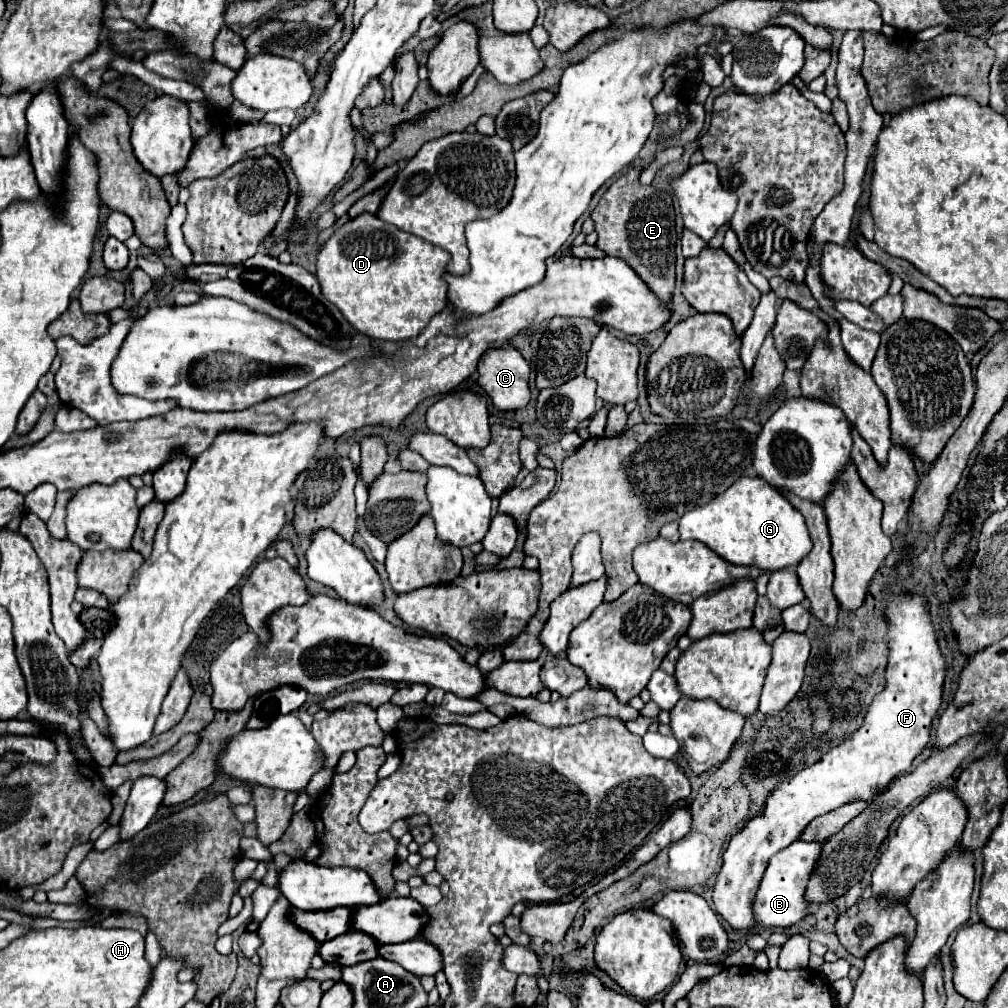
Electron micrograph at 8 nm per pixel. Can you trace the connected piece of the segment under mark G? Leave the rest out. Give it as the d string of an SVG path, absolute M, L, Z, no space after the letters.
M740 477L704 507L696 507L680 517L680 539L696 539L732 565L756 565L768 573L798 565L812 549L812 539L800 511L760 477Z

